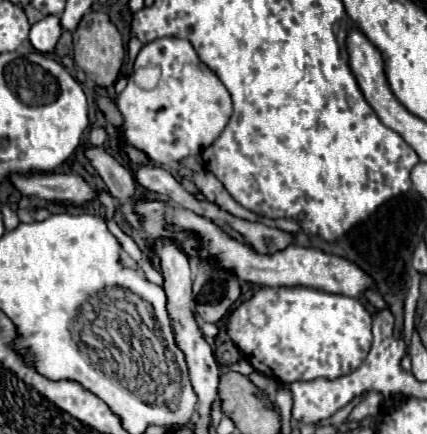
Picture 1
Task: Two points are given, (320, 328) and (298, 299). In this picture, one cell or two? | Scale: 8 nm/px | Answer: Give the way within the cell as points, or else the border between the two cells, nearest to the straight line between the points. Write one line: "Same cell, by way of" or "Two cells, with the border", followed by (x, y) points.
Same cell, by way of (307, 311)

